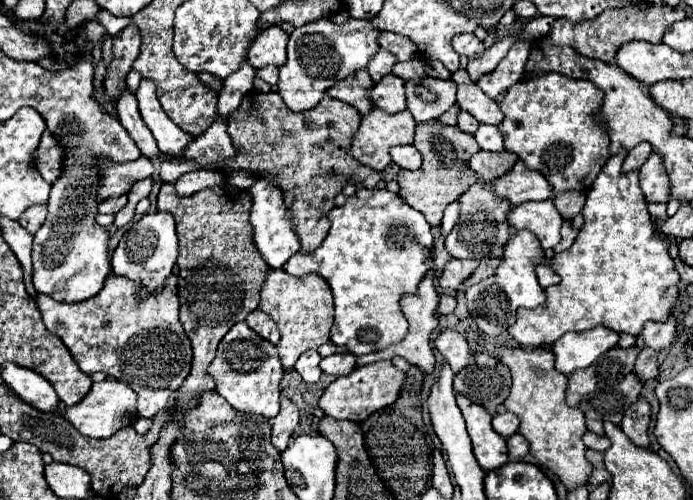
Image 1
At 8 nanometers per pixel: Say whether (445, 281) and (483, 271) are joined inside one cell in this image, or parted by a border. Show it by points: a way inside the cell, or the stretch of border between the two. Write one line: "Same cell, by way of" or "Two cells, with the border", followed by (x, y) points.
Two cells, with the border (459, 292), (459, 290), (462, 288), (462, 285), (466, 282), (466, 279), (469, 279), (476, 272), (476, 269), (479, 267), (479, 260)

